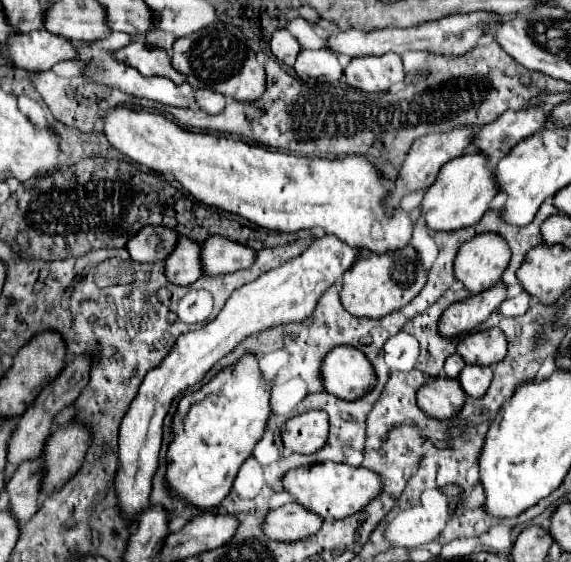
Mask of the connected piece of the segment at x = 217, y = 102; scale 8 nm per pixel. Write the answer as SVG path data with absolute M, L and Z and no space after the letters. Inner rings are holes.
M197 89L197 91L195 91L195 99L197 99L197 105L199 105L203 111L211 113L211 115L223 111L225 105L227 105L227 99L225 99L221 93L207 91L207 89Z

